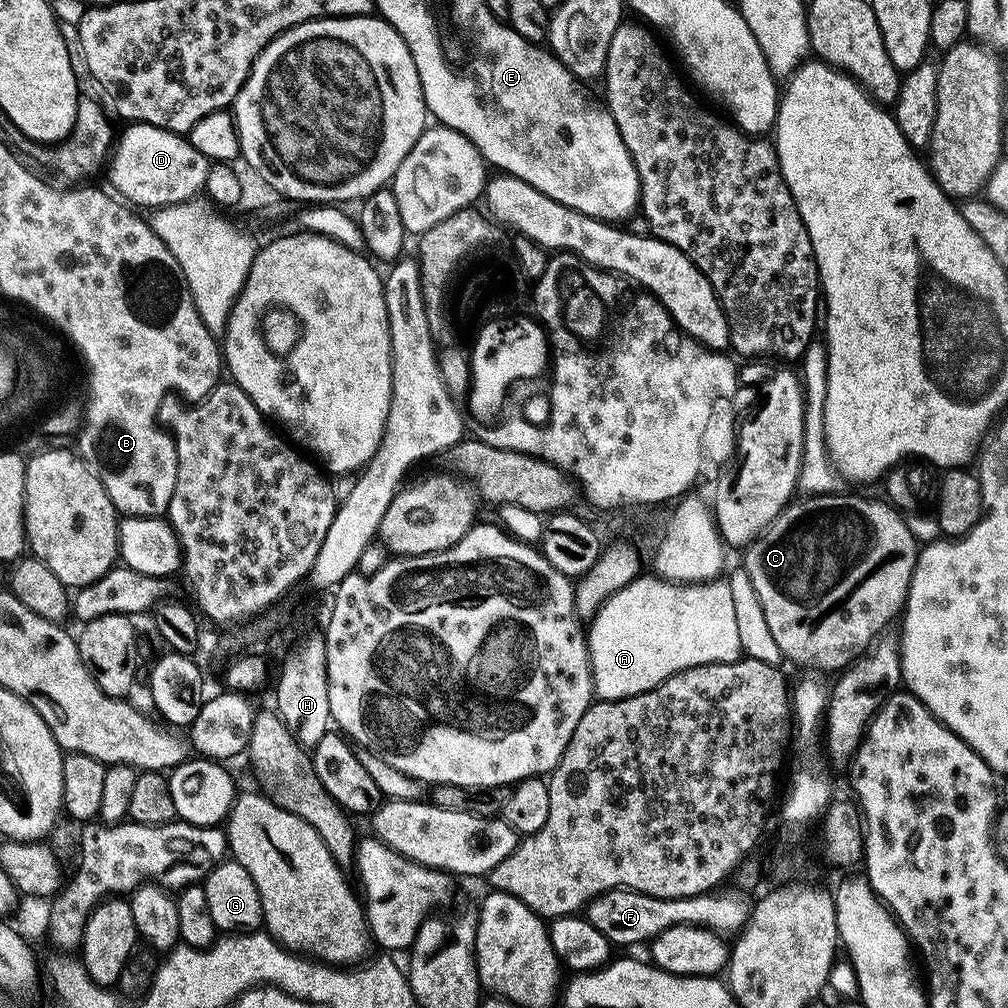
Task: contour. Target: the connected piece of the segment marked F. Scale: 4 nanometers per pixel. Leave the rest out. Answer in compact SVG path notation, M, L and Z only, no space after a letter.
M615 888L595 896L586 905L586 919L592 923L608 940L609 944L644 944L647 945L662 930L670 930L670 926L692 924L696 928L709 928L721 934L739 933L749 919L750 900L740 892L724 892L713 890L701 896L690 898L654 898L650 894L635 892L629 888Z

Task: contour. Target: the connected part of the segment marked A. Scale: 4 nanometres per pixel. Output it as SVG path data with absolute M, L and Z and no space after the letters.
M641 574L636 579L631 580L622 590L615 592L610 599L602 605L592 617L586 628L588 638L588 656L592 660L592 690L601 700L621 700L630 698L634 694L650 692L657 688L666 678L678 674L687 668L693 668L699 664L729 664L741 659L742 651L738 638L737 616L734 614L733 595L727 579L717 578L703 582L673 582L671 580L661 580L655 574Z

